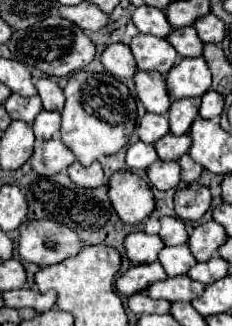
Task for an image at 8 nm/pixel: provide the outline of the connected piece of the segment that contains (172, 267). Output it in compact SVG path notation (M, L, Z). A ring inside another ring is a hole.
M186 244L162 248L162 252L158 254L158 260L164 266L164 270L166 270L168 276L186 274L196 264L196 260L194 260L194 256L192 256L192 252L188 250Z

